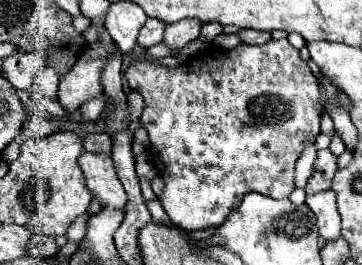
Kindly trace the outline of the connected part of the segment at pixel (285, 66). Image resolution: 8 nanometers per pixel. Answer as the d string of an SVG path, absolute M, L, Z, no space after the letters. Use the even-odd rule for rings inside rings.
M287 38L261 46L239 44L233 50L203 52L177 68L137 60L127 68L125 78L145 98L141 124L149 132L151 160L165 182L159 202L175 226L185 232L215 228L237 210L249 192L273 198L287 198L293 192L295 162L305 144L319 134L321 112L317 78Z

